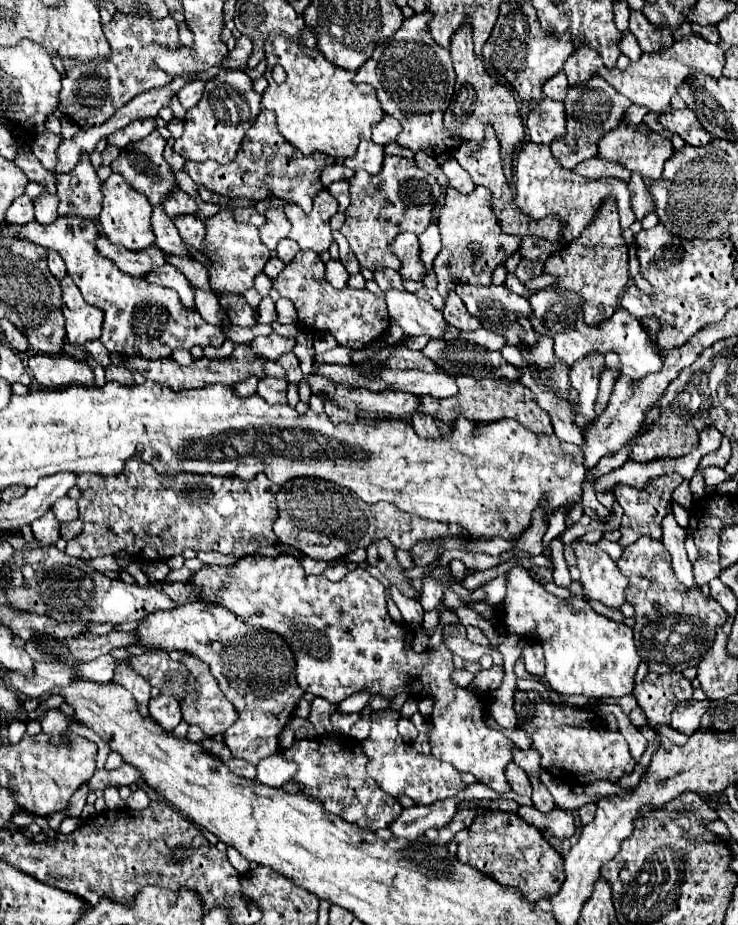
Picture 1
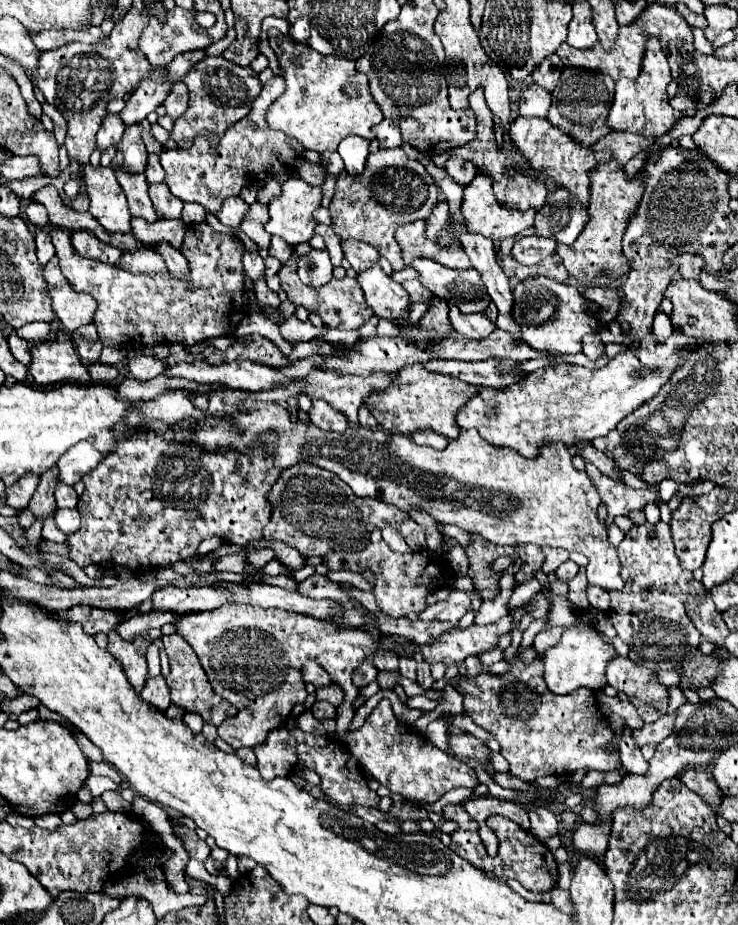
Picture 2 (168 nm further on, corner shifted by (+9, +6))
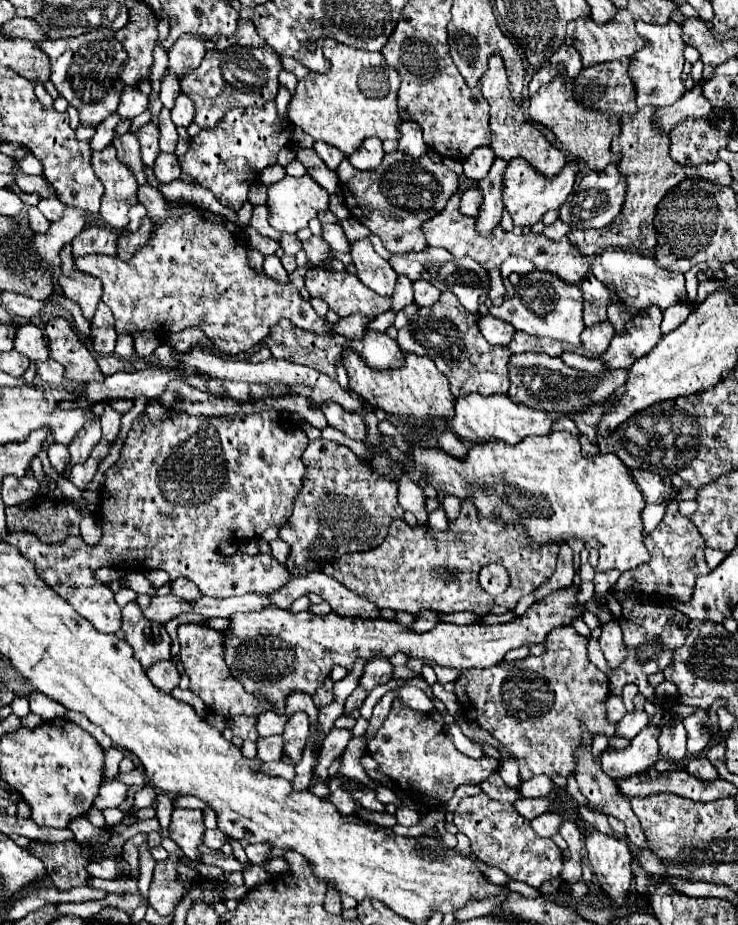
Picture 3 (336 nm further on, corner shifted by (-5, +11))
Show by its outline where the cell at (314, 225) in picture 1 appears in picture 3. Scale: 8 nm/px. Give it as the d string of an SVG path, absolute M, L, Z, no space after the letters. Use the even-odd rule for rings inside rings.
M286 175L284 179L272 183L268 187L268 211L270 211L270 225L274 229L278 229L280 233L296 233L304 227L308 227L308 221L314 219L318 215L318 211L326 211L328 209L328 193L308 175L302 177L290 177Z

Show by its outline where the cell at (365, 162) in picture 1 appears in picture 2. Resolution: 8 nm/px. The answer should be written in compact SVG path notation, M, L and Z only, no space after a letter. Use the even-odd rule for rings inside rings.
M348 136L348 138L344 138L344 142L340 142L338 154L344 160L344 168L348 174L364 172L366 158L370 152L368 148L370 148L370 142L360 136Z

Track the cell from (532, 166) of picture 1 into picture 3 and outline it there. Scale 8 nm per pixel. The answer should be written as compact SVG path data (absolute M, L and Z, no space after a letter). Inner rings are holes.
M560 75L560 77L554 77L550 83L542 85L542 89L530 99L528 111L534 123L540 123L550 131L554 131L562 147L568 153L572 153L576 159L580 159L580 163L588 165L590 169L594 171L606 169L610 163L620 161L620 155L610 151L610 141L614 135L618 135L618 129L620 129L618 119L608 115L606 111L594 111L594 109L582 107L574 99L574 79Z

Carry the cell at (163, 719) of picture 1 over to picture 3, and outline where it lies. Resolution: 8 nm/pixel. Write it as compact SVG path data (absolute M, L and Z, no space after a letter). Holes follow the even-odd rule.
M170 659L168 661L156 661L152 667L146 669L146 675L158 689L162 689L166 693L170 693L180 683L180 675L176 671L176 665Z

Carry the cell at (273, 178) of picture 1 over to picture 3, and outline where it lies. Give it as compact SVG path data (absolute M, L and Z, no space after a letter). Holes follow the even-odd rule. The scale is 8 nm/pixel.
M268 101L264 107L230 109L214 129L202 129L190 139L188 151L180 157L182 173L190 175L202 187L208 187L222 205L238 211L248 197L248 193L238 191L248 191L256 173L276 163L278 151L292 141L292 127L290 121L280 121L276 117L274 101Z

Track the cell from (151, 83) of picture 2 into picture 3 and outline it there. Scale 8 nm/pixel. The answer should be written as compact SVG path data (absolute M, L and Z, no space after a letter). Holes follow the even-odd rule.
M180 35L174 47L168 51L168 69L174 71L178 77L196 69L206 53L204 39L196 35Z

